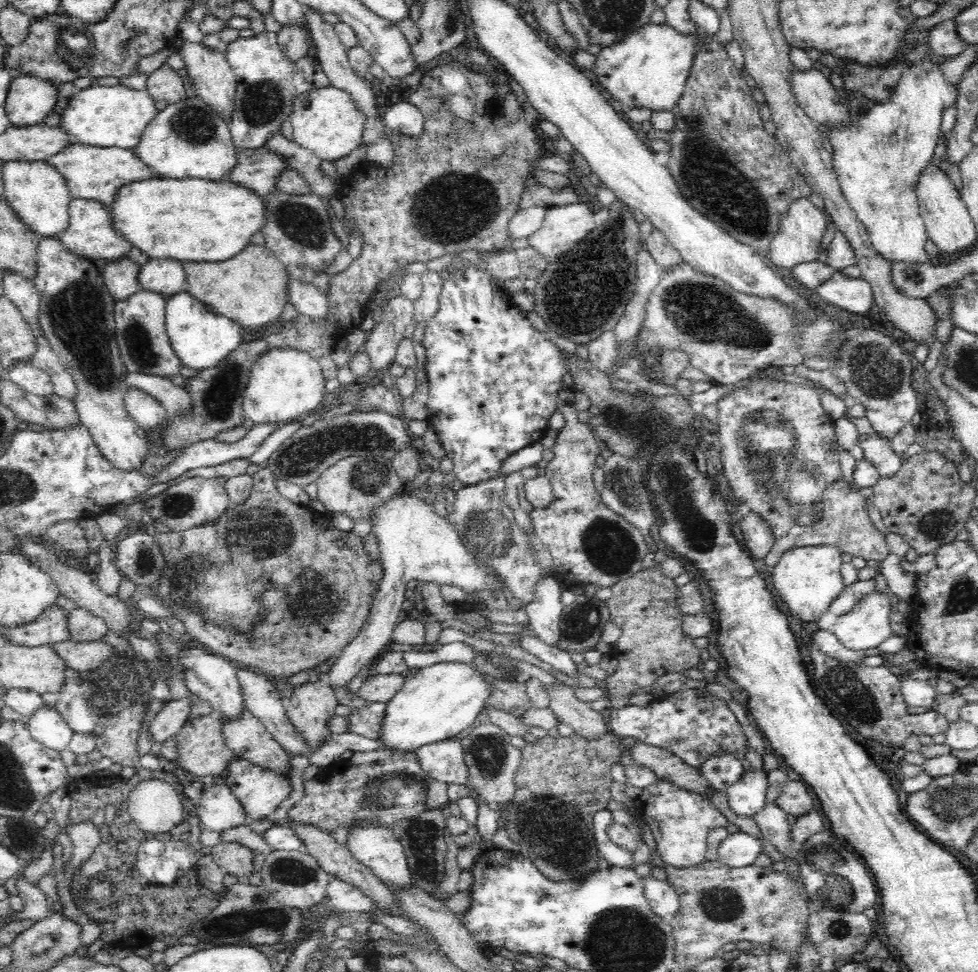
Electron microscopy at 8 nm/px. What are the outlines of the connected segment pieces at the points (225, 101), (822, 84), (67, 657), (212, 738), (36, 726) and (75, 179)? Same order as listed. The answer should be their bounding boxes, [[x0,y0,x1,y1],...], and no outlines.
[[177,40,237,124],[788,67,846,126],[51,638,114,673],[176,714,234,776],[27,708,75,751],[46,142,154,206]]

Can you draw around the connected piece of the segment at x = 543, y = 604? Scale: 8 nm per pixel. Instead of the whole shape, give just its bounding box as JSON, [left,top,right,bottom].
[521,575,563,647]

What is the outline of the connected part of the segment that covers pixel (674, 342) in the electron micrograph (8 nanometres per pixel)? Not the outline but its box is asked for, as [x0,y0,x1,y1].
[628,263,808,384]

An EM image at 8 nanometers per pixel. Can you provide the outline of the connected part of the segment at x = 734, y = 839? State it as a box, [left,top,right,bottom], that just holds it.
[717,832,761,868]

